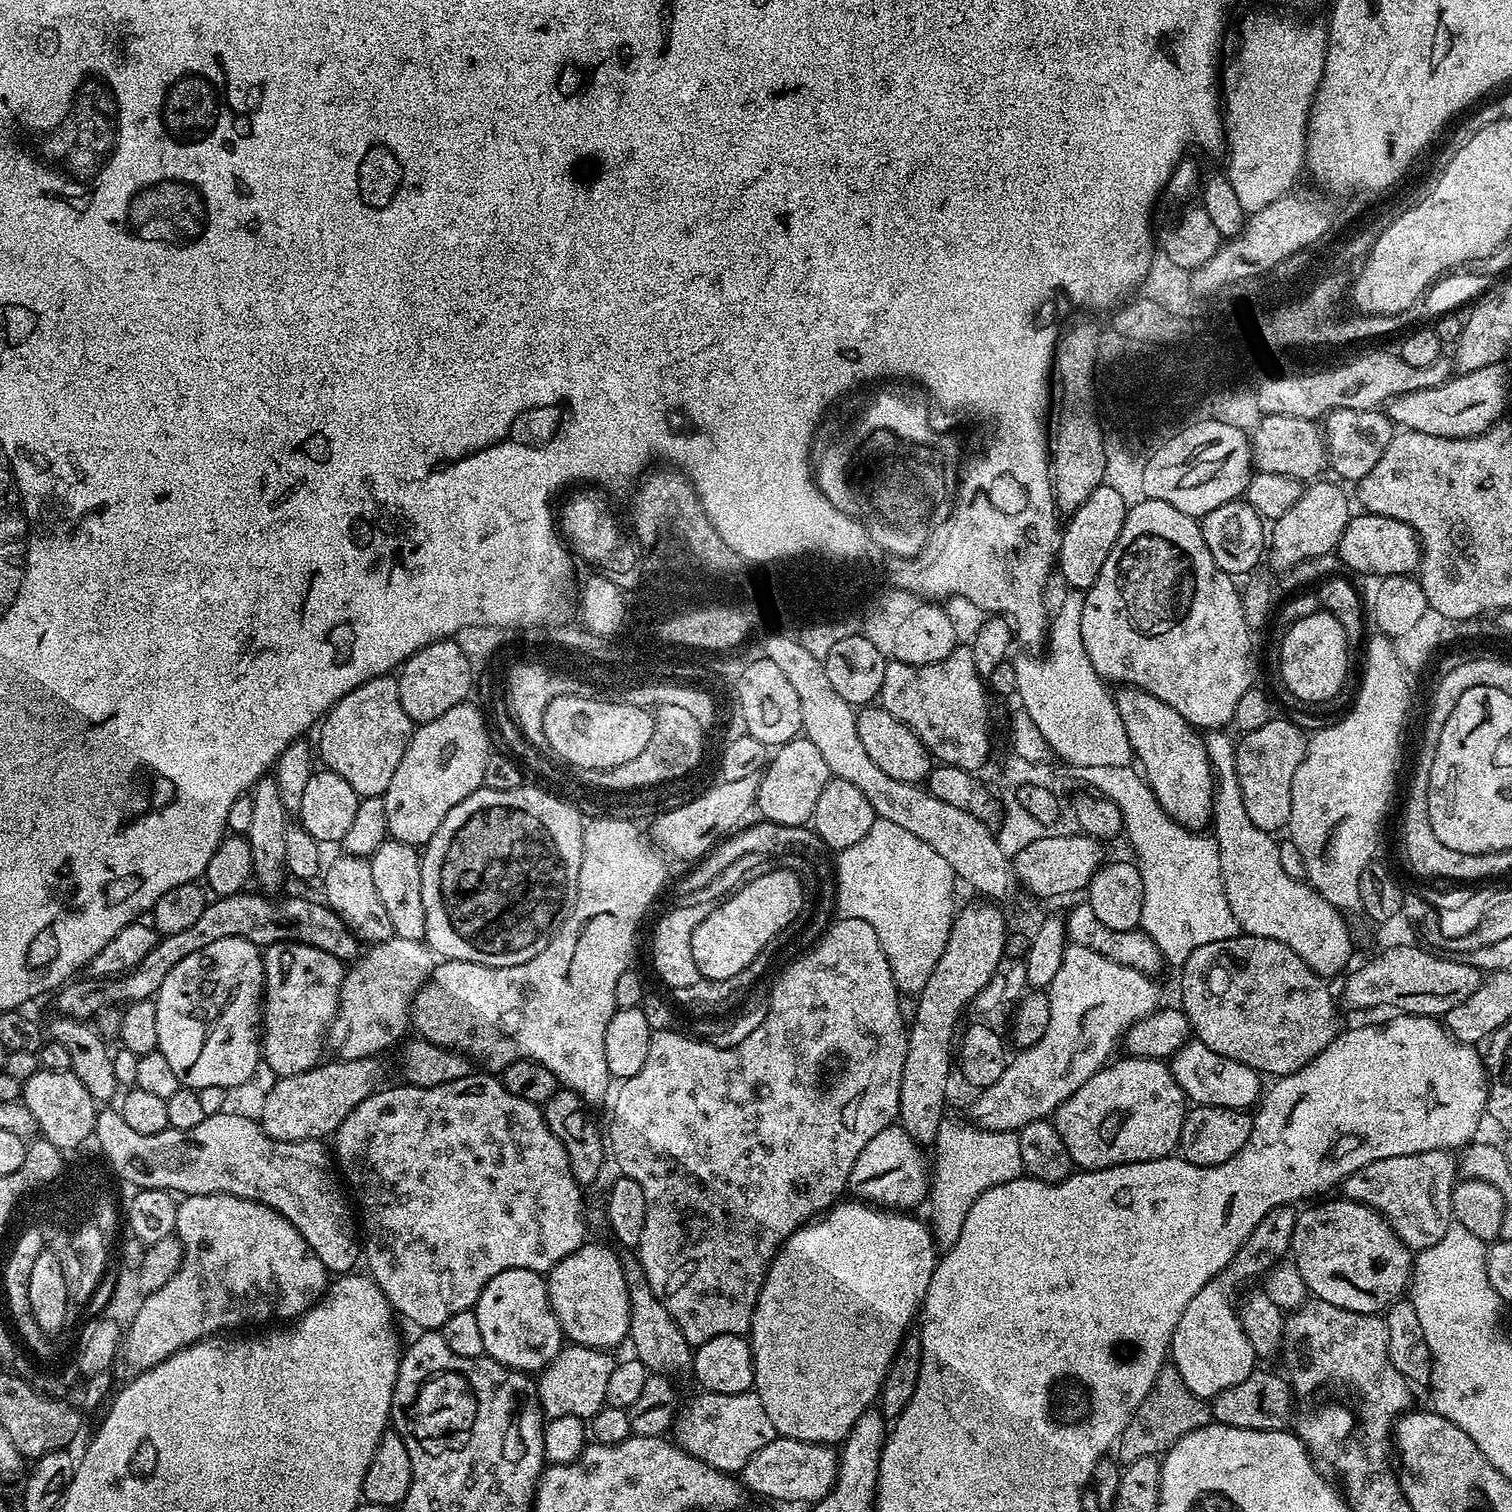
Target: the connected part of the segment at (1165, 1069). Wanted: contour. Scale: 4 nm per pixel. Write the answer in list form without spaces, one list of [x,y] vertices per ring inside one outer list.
[[[1125,1055],[1125,1060],[1113,1059],[1101,1068],[1090,1082],[1078,1086],[1054,1113],[1054,1123],[1073,1165],[1084,1170],[1112,1168],[1116,1164],[1133,1164],[1171,1156],[1180,1147],[1180,1135],[1186,1115],[1186,1097],[1176,1084],[1171,1067],[1163,1059]]]

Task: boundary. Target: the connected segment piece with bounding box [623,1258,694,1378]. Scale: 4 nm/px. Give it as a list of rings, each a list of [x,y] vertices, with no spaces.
[[[625,1259],[623,1265],[630,1298],[628,1340],[630,1345],[632,1344],[633,1350],[636,1351],[633,1352],[635,1359],[641,1360],[652,1374],[676,1378],[679,1372],[687,1373],[692,1366],[693,1345],[686,1342],[682,1330],[678,1330],[674,1318],[670,1318],[666,1306],[662,1306],[662,1302],[658,1302],[658,1298],[654,1298],[639,1259]]]

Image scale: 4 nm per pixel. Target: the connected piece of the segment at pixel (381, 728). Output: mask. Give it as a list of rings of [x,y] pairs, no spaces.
[[[396,676],[370,678],[346,693],[320,721],[318,760],[327,771],[342,774],[361,798],[383,796],[413,731],[414,722],[402,710],[402,698],[398,698]]]

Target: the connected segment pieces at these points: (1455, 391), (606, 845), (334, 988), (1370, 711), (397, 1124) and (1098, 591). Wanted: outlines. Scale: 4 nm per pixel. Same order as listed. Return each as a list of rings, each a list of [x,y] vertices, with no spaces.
[[[1500,364],[1482,366],[1482,370],[1453,375],[1452,379],[1442,382],[1442,386],[1398,396],[1386,405],[1388,417],[1401,429],[1442,438],[1482,434],[1497,423],[1508,408],[1508,376],[1502,369]]]
[[[592,818],[585,823],[584,826],[584,837],[582,838],[582,866],[578,870],[578,886],[576,887],[576,900],[572,903],[572,908],[568,912],[568,916],[564,921],[560,923],[560,929],[552,935],[550,942],[546,946],[546,950],[541,950],[539,954],[534,954],[534,958],[530,958],[530,962],[522,962],[518,966],[502,966],[501,968],[495,968],[494,966],[482,966],[481,964],[475,964],[474,962],[462,962],[461,960],[444,960],[443,962],[437,963],[433,967],[432,974],[429,976],[428,980],[422,987],[420,987],[420,992],[412,999],[412,1010],[410,1013],[410,1024],[413,1029],[417,1028],[419,1035],[425,1040],[429,1040],[432,1044],[437,1044],[443,1048],[451,1048],[457,1052],[463,1052],[469,1060],[475,1062],[477,1065],[480,1064],[481,1069],[487,1070],[492,1074],[503,1073],[506,1066],[510,1066],[510,1062],[518,1062],[519,1060],[533,1060],[538,1062],[542,1066],[546,1066],[546,1070],[550,1070],[550,1074],[554,1074],[557,1085],[563,1086],[569,1092],[577,1092],[584,1103],[589,1106],[595,1106],[600,1099],[608,1092],[608,1084],[610,1085],[610,1077],[608,1075],[608,1067],[606,1066],[606,1026],[610,1026],[610,1018],[615,1014],[617,1010],[616,1003],[614,1002],[614,986],[618,983],[618,978],[623,972],[629,971],[630,965],[628,964],[632,960],[632,947],[636,944],[636,931],[640,928],[640,919],[648,912],[648,907],[656,900],[656,895],[664,888],[664,883],[668,880],[668,868],[664,865],[664,860],[666,861],[665,853],[661,852],[655,844],[652,843],[651,839],[647,835],[644,836],[639,832],[637,825],[630,820],[601,820],[599,818]]]
[[[285,942],[267,945],[264,958],[264,995],[262,997],[262,1060],[269,1064],[278,1078],[302,1074],[321,1063],[320,1051],[325,1051],[328,1027],[340,1008],[340,991],[346,971],[345,961],[326,954],[314,946]]]
[[[1383,634],[1369,639],[1368,653],[1364,656],[1364,677],[1360,680],[1360,693],[1352,709],[1341,720],[1320,728],[1307,737],[1308,749],[1304,751],[1294,782],[1290,786],[1290,818],[1287,835],[1302,853],[1308,871],[1306,880],[1316,893],[1342,913],[1359,913],[1360,879],[1362,870],[1373,863],[1376,843],[1380,840],[1380,823],[1388,812],[1388,799],[1396,784],[1396,759],[1400,756],[1400,735],[1404,732],[1404,718],[1408,712],[1408,680],[1395,643]]]
[[[473,1074],[458,1078],[458,1082],[446,1082],[442,1086],[429,1088],[415,1088],[412,1084],[404,1084],[400,1088],[381,1087],[362,1102],[358,1102],[358,1106],[350,1110],[350,1114],[340,1123],[334,1134],[335,1163],[351,1195],[356,1195],[354,1204],[362,1221],[362,1260],[365,1265],[368,1263],[367,1275],[376,1281],[382,1294],[392,1305],[393,1313],[400,1315],[401,1312],[410,1323],[417,1324],[417,1329],[420,1330],[439,1330],[446,1318],[454,1318],[454,1314],[475,1309],[486,1282],[502,1274],[502,1270],[534,1270],[546,1274],[555,1264],[562,1262],[562,1258],[574,1254],[574,1250],[586,1243],[584,1204],[580,1201],[582,1186],[570,1170],[570,1158],[562,1142],[558,1142],[558,1138],[545,1122],[541,1105],[531,1104],[526,1102],[526,1098],[517,1098],[510,1094],[503,1079],[495,1075],[480,1075],[484,1076]]]
[[[1143,499],[1129,507],[1126,514],[1126,522],[1122,522],[1122,534],[1118,534],[1118,542],[1114,542],[1114,550],[1106,557],[1106,563],[1102,566],[1102,574],[1084,592],[1084,605],[1082,606],[1081,634],[1082,644],[1086,654],[1093,664],[1094,670],[1105,682],[1111,682],[1116,686],[1131,686],[1141,688],[1154,698],[1162,698],[1166,706],[1178,710],[1182,718],[1197,730],[1220,730],[1231,725],[1234,718],[1234,709],[1237,708],[1242,694],[1254,686],[1252,680],[1252,640],[1253,633],[1248,631],[1246,618],[1240,601],[1241,589],[1236,588],[1237,581],[1222,571],[1218,562],[1214,562],[1214,554],[1210,554],[1210,546],[1206,546],[1206,538],[1202,538],[1202,530],[1199,523],[1193,517],[1187,516],[1181,510],[1170,506],[1165,500]]]

